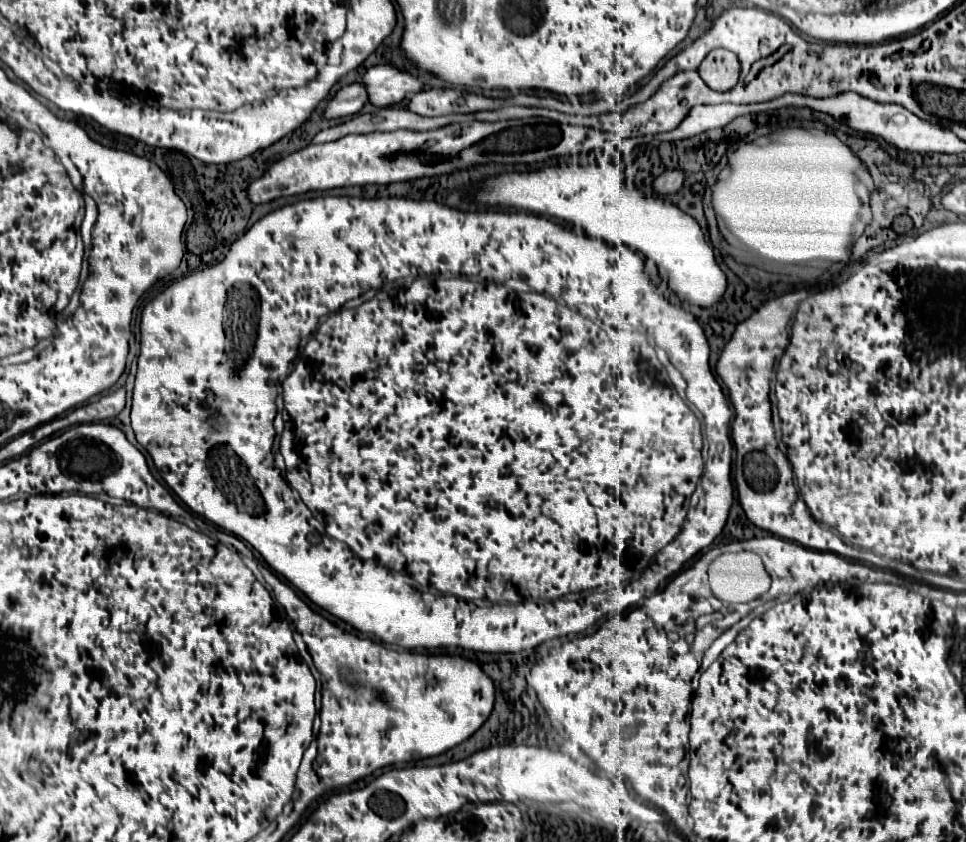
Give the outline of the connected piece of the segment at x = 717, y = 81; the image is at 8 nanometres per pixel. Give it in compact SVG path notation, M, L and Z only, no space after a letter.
M727 49L711 51L699 67L701 79L713 91L729 91L731 87L735 87L735 83L739 81L739 71L741 67L737 57Z

